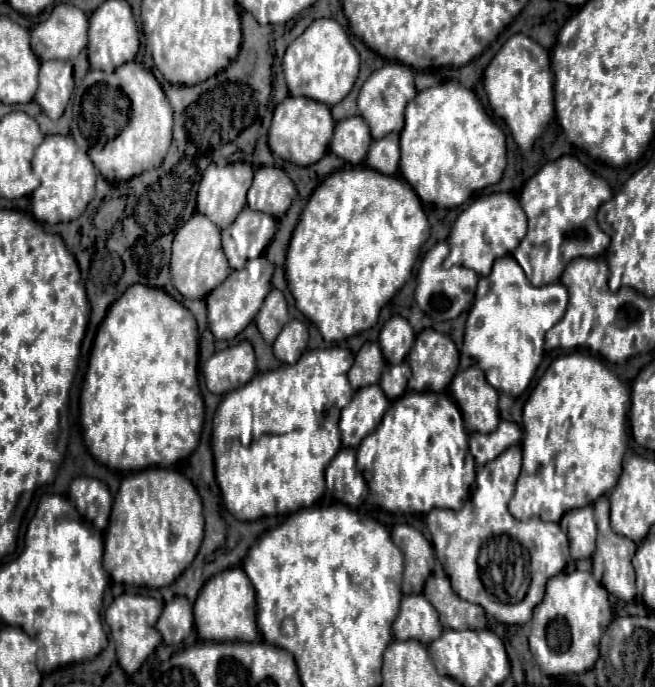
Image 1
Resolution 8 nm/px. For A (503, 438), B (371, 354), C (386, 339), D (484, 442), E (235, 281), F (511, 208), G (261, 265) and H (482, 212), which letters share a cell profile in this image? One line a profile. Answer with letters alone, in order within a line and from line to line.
A D
B
C
E G
F H

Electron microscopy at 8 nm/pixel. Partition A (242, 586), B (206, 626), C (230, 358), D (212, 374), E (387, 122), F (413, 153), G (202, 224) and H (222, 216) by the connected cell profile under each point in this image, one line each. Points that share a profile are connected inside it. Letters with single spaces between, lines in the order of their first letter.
A B
C D
E
F
G
H

